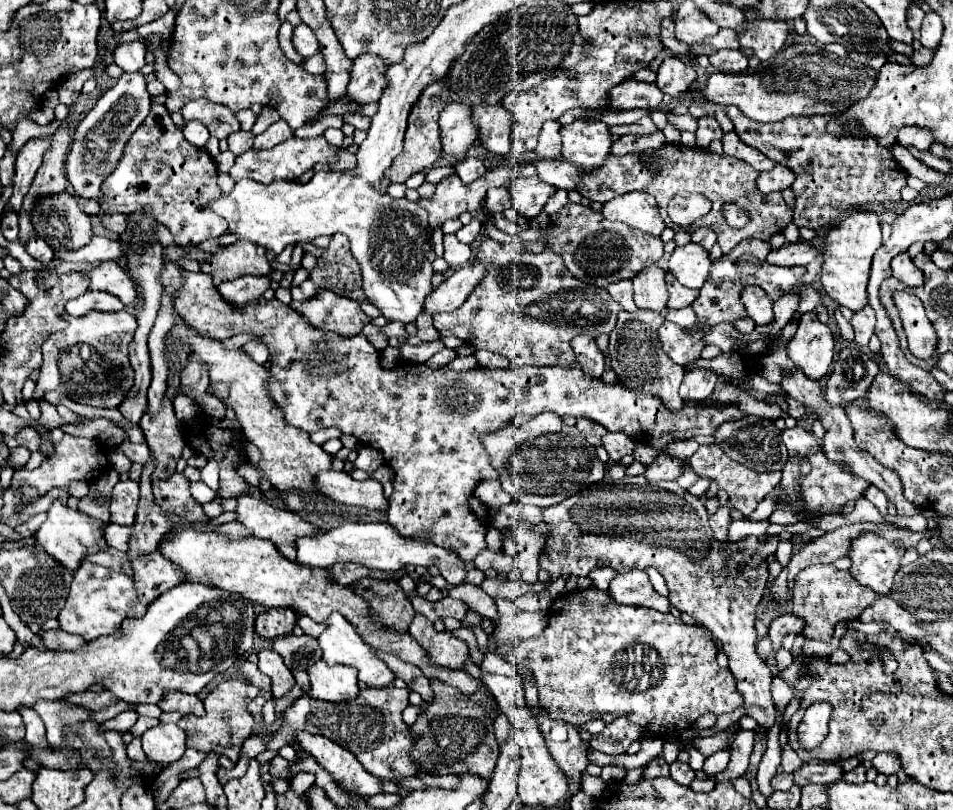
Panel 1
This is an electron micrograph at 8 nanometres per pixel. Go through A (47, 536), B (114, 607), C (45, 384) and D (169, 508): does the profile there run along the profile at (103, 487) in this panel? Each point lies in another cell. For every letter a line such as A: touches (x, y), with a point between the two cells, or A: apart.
A: touches (91, 517)
B: apart
C: apart
D: apart

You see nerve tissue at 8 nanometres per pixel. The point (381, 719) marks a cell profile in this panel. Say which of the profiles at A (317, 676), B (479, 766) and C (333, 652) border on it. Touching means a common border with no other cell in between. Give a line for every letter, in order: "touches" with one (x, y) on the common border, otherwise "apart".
A: touches (334, 702)
B: touches (412, 750)
C: touches (379, 687)

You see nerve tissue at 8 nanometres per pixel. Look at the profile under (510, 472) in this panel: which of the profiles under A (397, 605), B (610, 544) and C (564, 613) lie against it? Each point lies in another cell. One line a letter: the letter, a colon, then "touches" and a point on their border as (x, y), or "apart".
A: apart
B: touches (574, 493)
C: apart

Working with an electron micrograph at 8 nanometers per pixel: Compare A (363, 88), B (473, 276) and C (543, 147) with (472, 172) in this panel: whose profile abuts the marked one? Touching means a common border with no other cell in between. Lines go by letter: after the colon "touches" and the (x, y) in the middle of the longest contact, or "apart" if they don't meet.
A: apart
B: apart
C: apart

